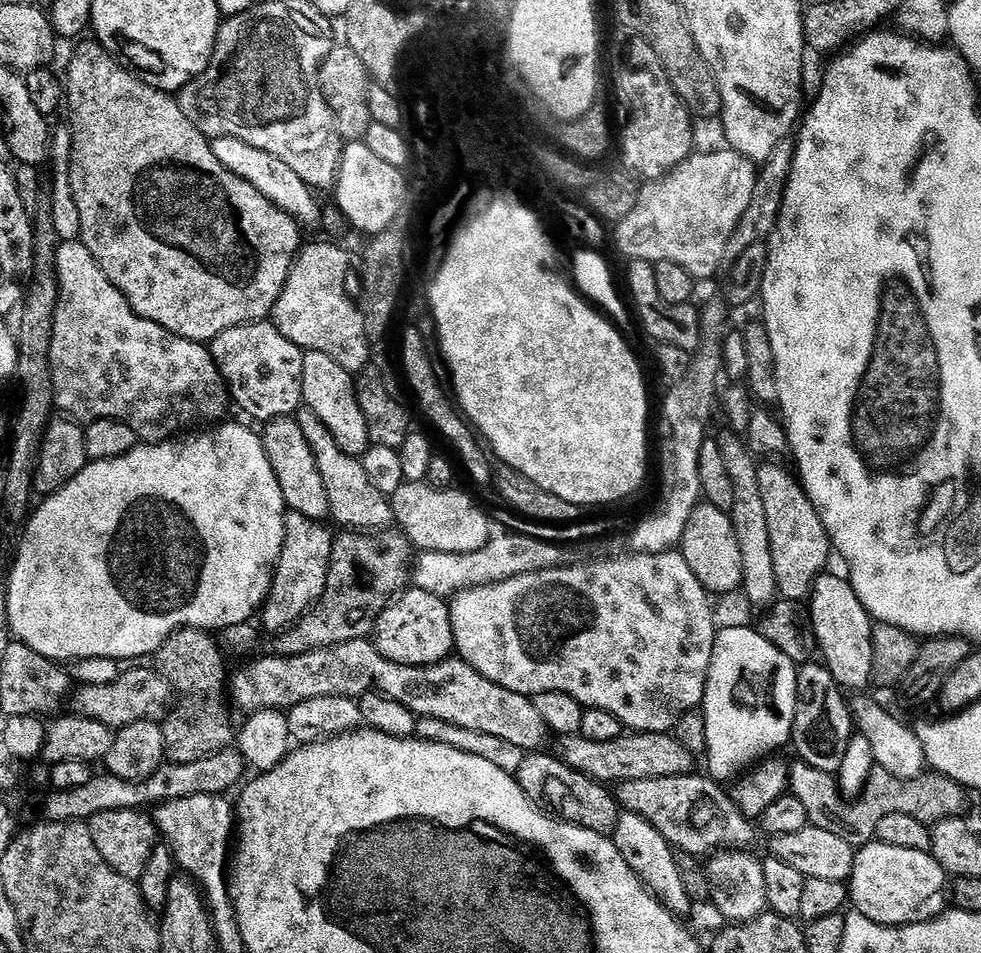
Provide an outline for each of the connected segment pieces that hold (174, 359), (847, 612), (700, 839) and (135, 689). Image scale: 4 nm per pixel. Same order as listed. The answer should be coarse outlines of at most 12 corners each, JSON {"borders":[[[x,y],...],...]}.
{"borders":[[[56,249],[55,407],[161,444],[223,421],[211,351]],[[843,575],[812,581],[824,667],[844,690],[873,683],[873,619]],[[704,774],[619,781],[623,811],[704,858],[753,821]],[[155,668],[79,685],[71,711],[119,730],[163,721],[170,689]]]}

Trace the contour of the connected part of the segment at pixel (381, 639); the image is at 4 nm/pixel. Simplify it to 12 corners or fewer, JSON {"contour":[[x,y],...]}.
{"contour":[[415,586],[378,618],[377,650],[406,666],[453,655],[449,605]]}

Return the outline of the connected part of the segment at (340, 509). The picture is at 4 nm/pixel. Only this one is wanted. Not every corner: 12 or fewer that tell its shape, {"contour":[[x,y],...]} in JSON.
{"contour":[[318,414],[295,420],[314,450],[331,519],[384,530],[392,505]]}

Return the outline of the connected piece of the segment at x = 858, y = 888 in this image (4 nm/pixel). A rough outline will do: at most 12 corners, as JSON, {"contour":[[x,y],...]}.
{"contour":[[869,842],[850,904],[898,928],[946,888],[931,852]]}

